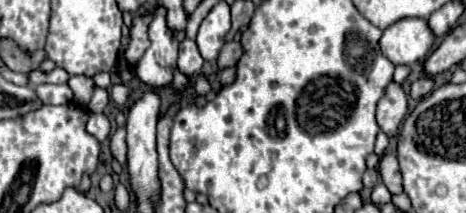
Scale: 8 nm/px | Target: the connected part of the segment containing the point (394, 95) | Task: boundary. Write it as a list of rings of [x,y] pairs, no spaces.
[[[390,81],[388,87],[386,87],[384,97],[378,103],[378,115],[376,115],[376,119],[378,119],[380,129],[388,137],[396,135],[398,127],[400,127],[404,115],[406,115],[406,111],[408,111],[408,105],[406,105],[406,95],[404,95],[402,85]]]

